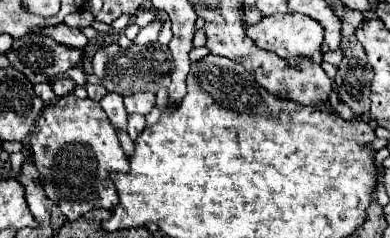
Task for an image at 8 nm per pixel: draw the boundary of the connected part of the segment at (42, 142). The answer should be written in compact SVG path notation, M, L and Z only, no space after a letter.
M70 93L60 97L56 103L46 105L30 137L30 147L46 197L60 207L68 221L76 221L98 207L114 209L118 205L118 191L110 173L126 173L130 169L130 161L124 155L118 135L100 103L92 99L78 99Z

